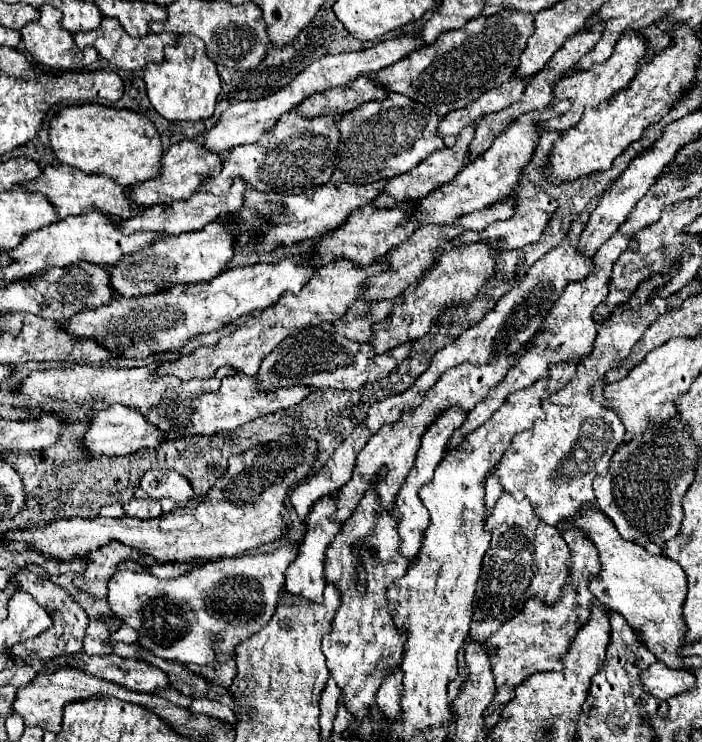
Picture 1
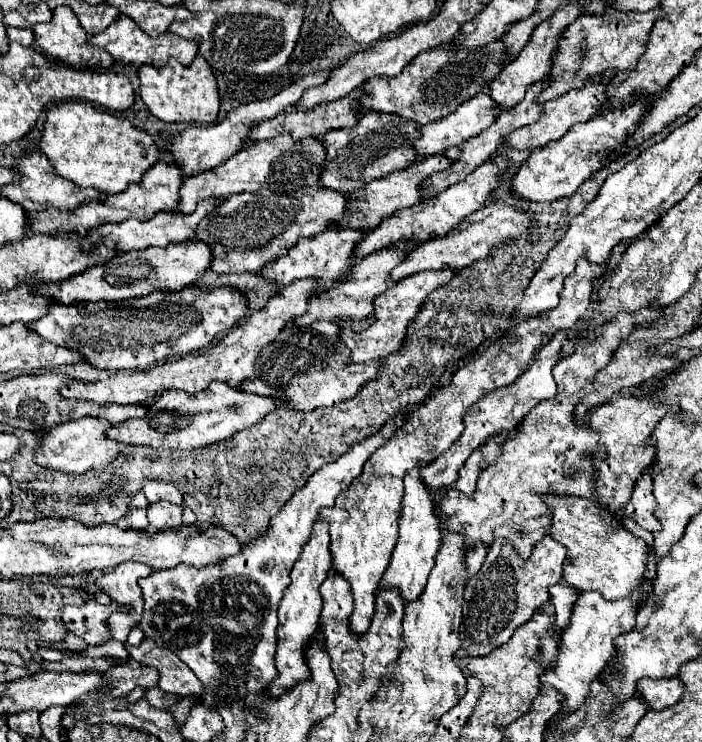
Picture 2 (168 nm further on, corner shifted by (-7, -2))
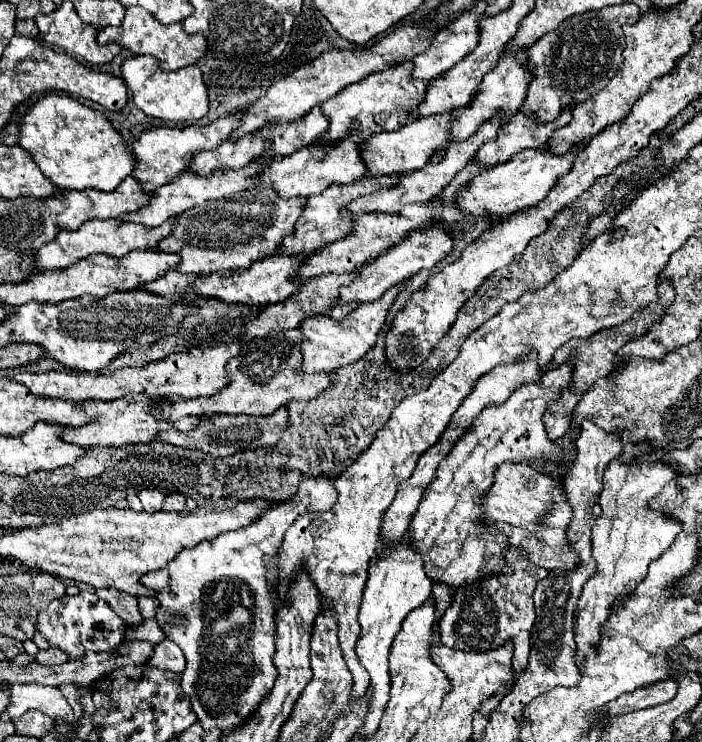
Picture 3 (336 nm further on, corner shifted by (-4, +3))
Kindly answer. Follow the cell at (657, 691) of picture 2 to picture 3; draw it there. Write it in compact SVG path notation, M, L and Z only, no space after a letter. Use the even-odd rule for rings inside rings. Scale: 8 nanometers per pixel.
M670 678L660 680L652 686L644 686L644 688L630 692L630 694L622 694L614 702L614 714L624 714L624 712L632 712L632 710L658 706L658 704L672 700L674 694L676 694L676 682L670 680Z

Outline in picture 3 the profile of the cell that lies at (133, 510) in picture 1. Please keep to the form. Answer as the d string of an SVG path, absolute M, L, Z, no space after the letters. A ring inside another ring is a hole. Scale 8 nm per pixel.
M168 494L164 500L164 510L182 512L186 508L186 498L182 494Z

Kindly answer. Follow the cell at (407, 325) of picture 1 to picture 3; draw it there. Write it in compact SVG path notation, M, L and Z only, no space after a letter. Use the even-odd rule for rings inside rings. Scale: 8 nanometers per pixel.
M404 284L392 286L388 292L384 292L382 298L368 302L368 304L360 304L356 310L352 310L344 320L334 320L330 316L312 316L312 318L304 318L304 322L300 324L300 332L302 332L302 342L300 342L300 352L302 352L302 366L300 372L334 372L336 368L342 368L350 362L356 362L364 356L364 352L368 352L376 338L380 328L384 326L386 314L390 304L394 302L396 294L402 290Z

